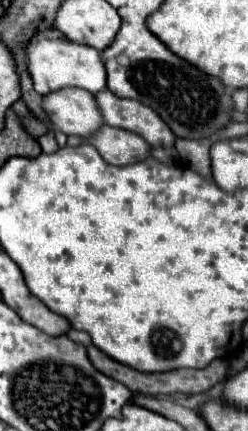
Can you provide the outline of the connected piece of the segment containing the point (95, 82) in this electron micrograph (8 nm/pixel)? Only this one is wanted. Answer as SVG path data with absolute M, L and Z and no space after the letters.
M58 30L46 32L46 36L38 36L32 40L26 50L28 70L34 80L34 90L42 96L62 90L62 88L82 88L92 94L106 90L106 66L102 60L102 52L84 44L76 44L64 38Z

